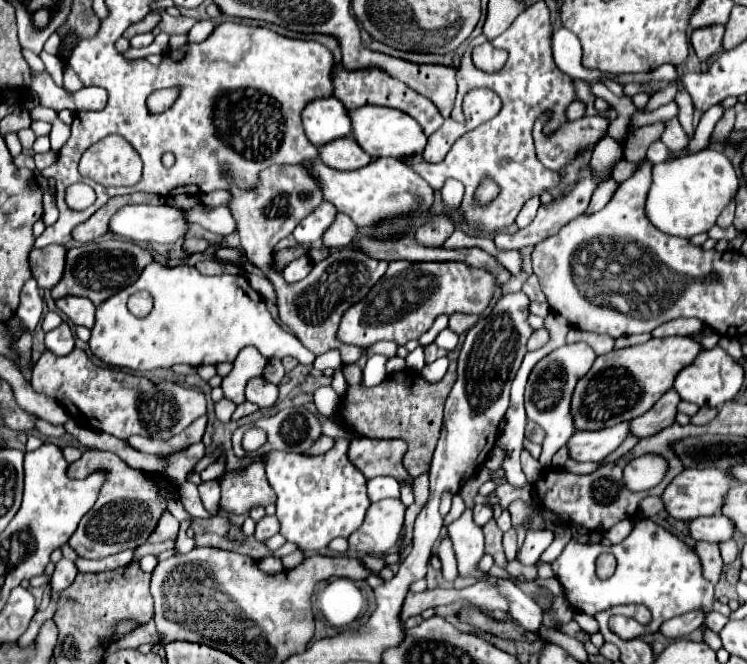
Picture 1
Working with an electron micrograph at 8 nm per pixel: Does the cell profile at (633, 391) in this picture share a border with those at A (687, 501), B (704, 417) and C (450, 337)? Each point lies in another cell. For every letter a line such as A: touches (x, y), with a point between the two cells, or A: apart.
A: apart
B: apart
C: apart

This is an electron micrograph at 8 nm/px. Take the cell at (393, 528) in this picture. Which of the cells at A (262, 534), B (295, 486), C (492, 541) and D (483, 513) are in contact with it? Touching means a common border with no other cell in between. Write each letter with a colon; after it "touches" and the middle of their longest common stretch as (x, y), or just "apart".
A: apart
B: touches (362, 522)
C: apart
D: apart

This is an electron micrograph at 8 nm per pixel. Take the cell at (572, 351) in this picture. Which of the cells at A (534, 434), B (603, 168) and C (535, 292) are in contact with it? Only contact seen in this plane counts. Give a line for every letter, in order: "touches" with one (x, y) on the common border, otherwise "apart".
A: touches (540, 427)
B: apart
C: apart

